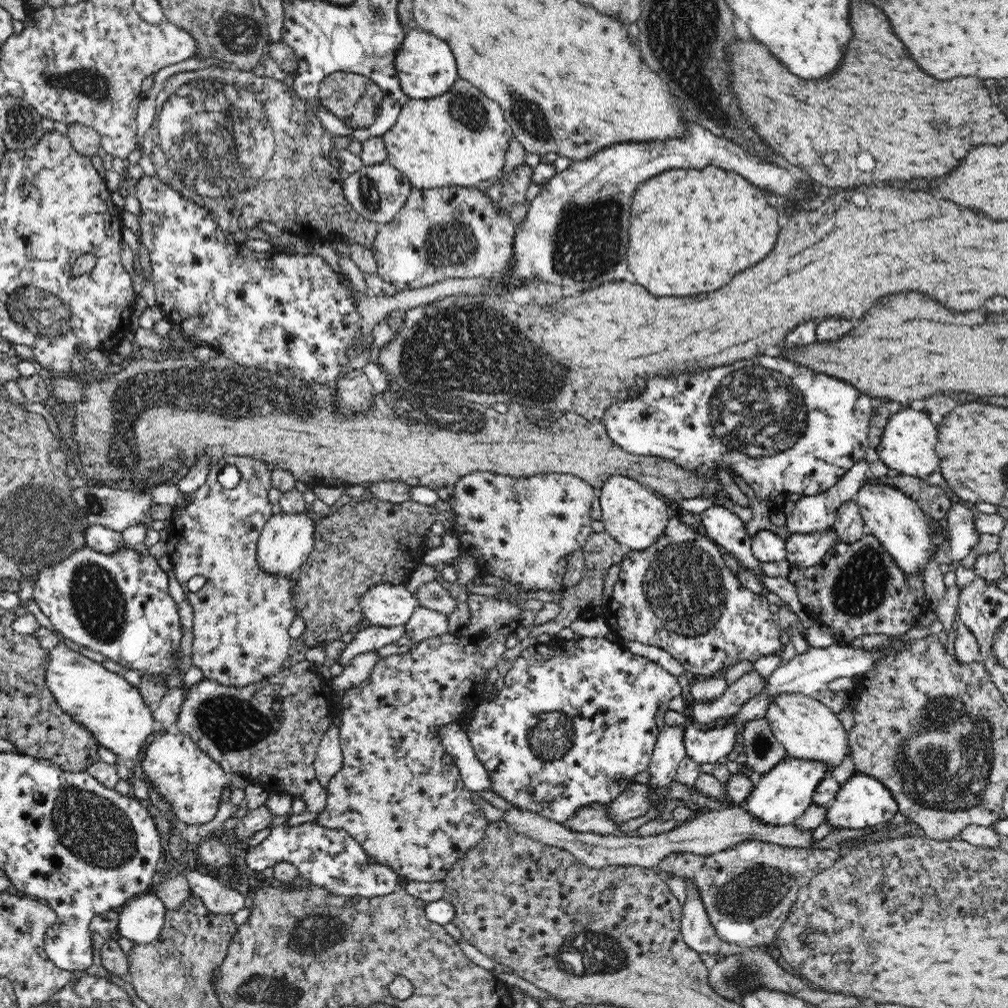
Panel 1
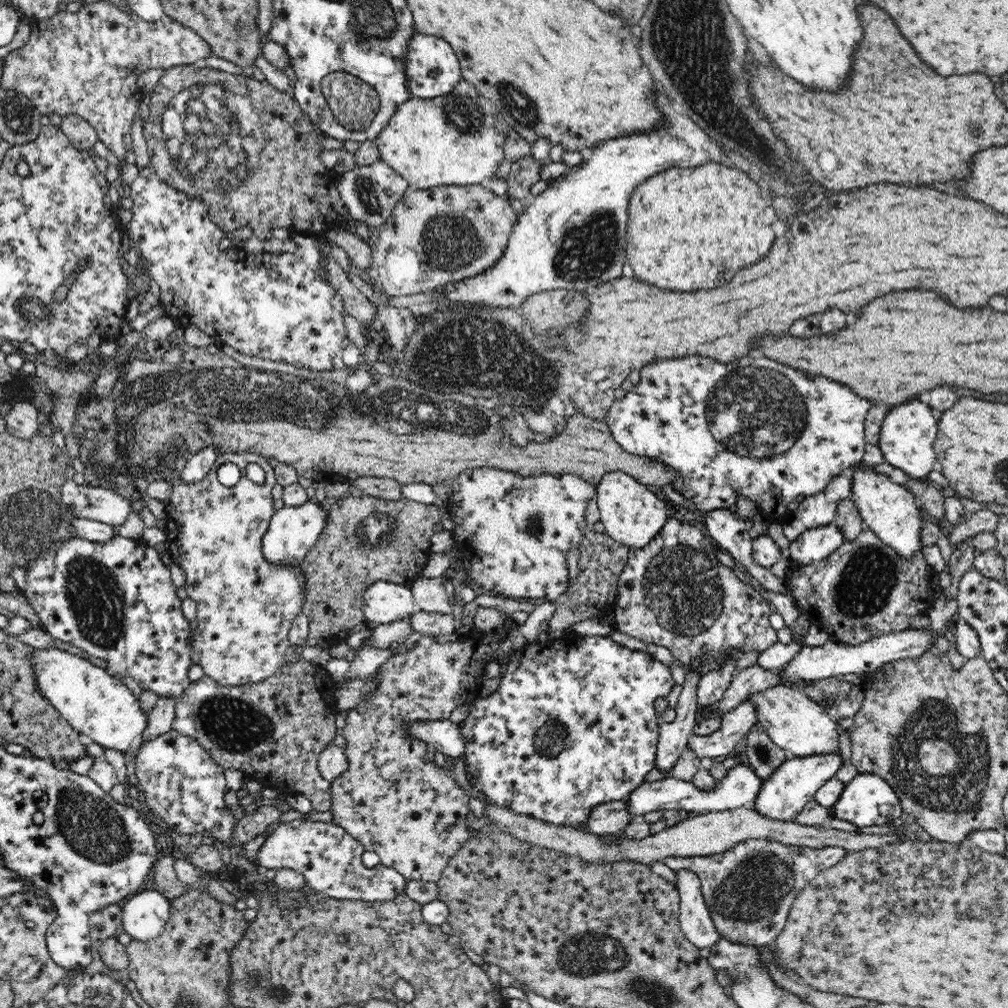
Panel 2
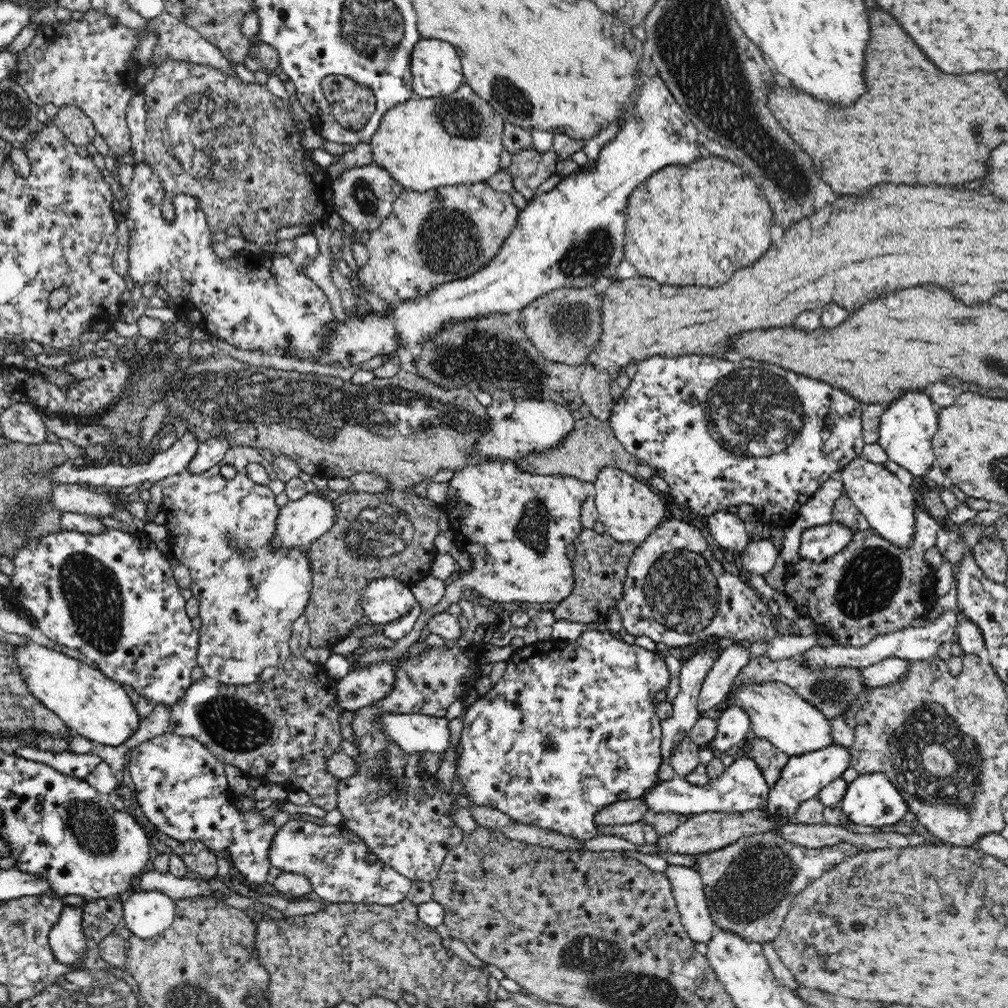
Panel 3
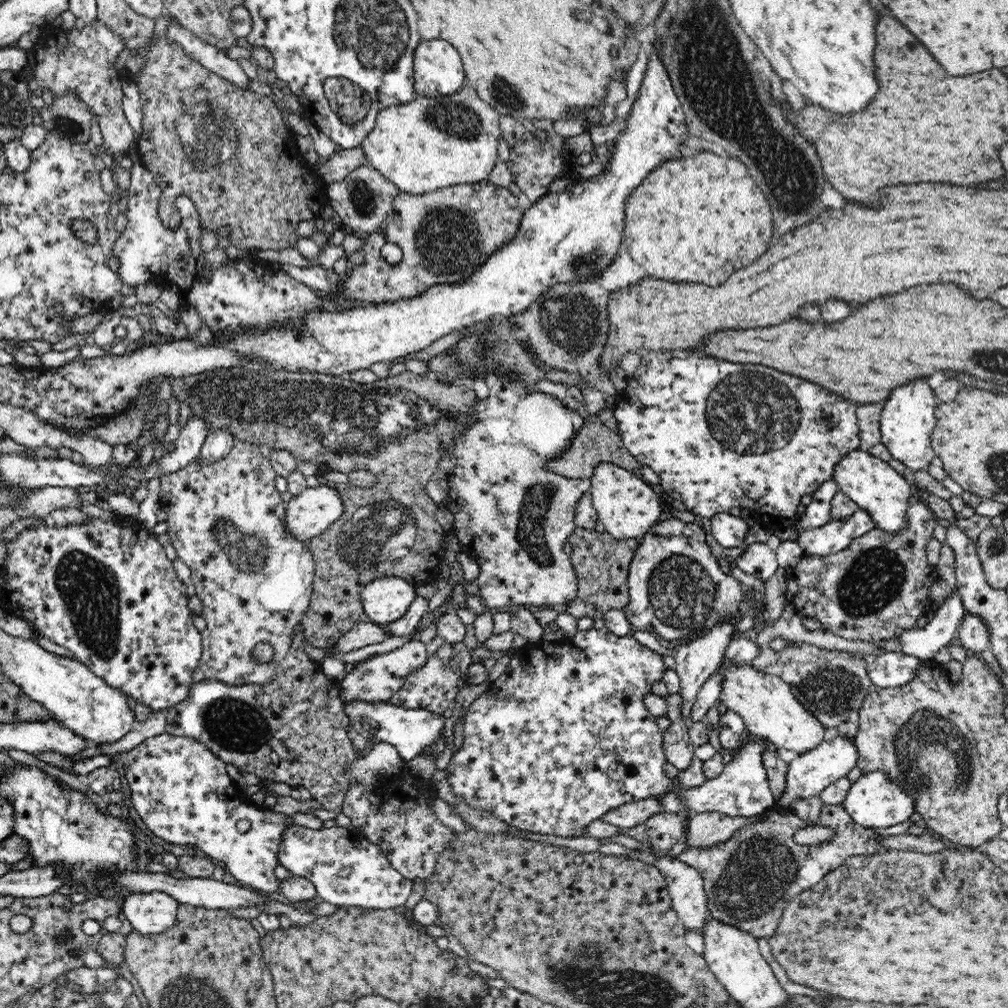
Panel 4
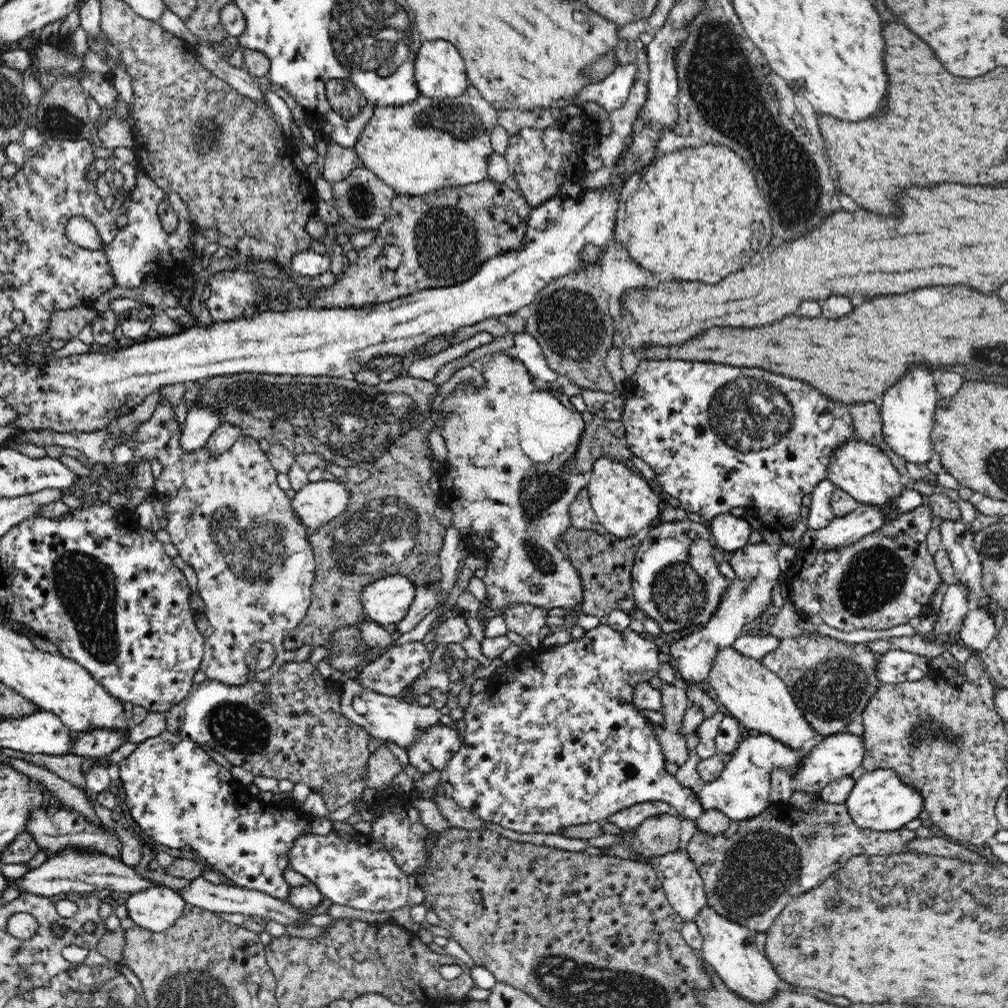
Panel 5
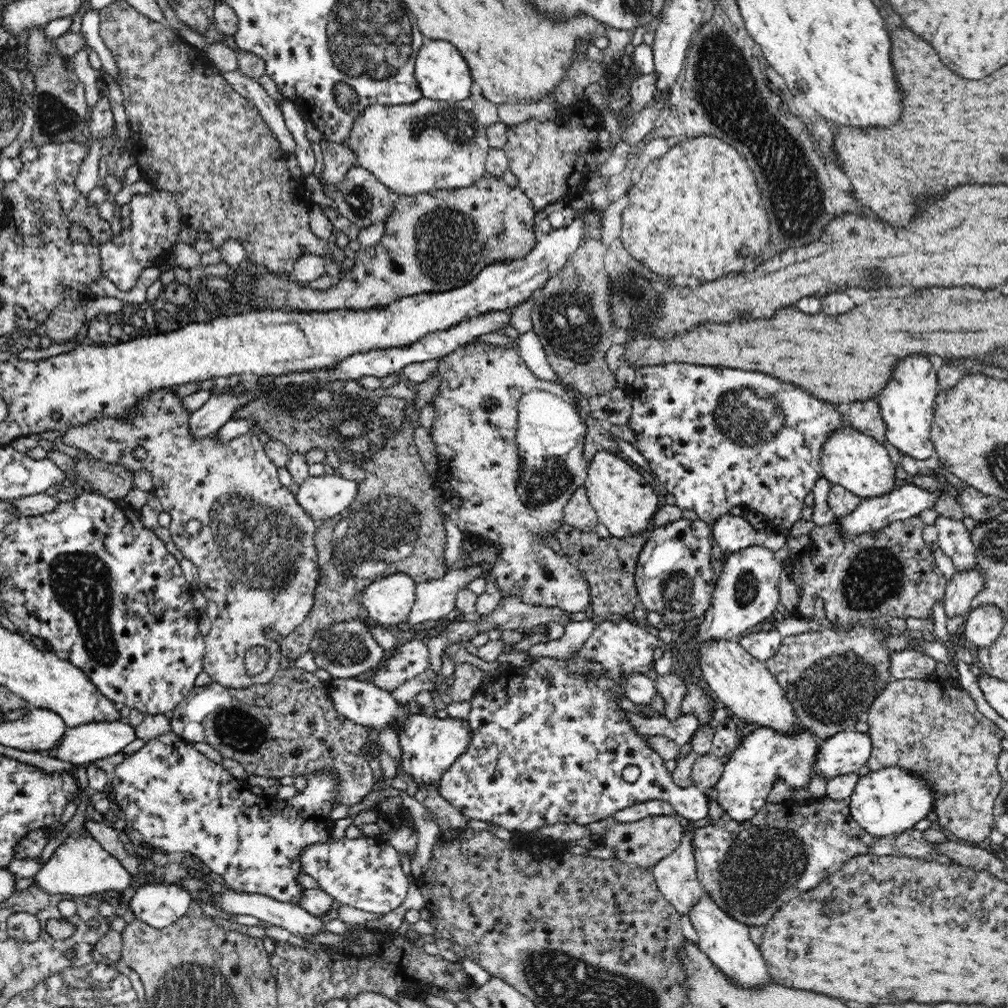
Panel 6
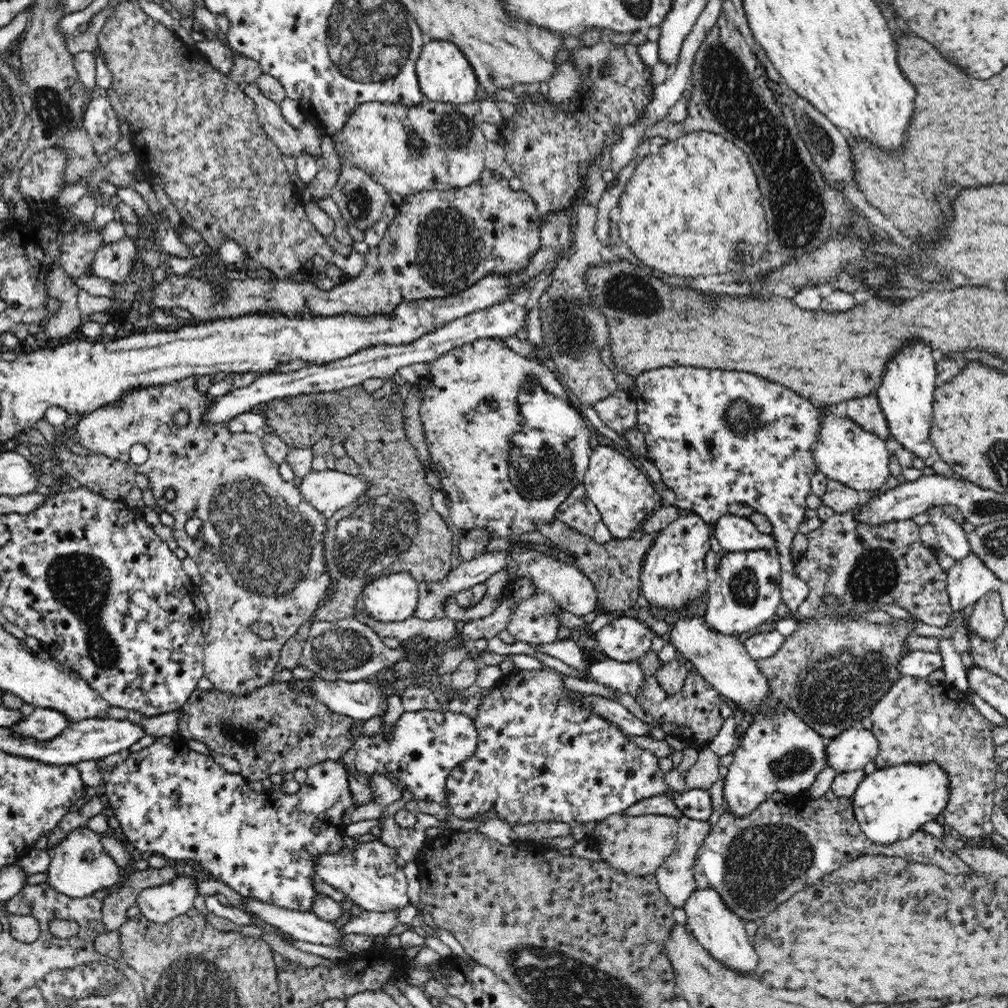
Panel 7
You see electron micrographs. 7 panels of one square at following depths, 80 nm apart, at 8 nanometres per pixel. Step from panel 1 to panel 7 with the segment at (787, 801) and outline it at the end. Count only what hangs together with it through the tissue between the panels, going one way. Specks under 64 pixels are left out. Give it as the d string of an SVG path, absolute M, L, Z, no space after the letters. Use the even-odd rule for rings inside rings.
M848 729L831 738L824 750L826 766L835 774L863 769L874 760L878 752L878 739L871 730Z

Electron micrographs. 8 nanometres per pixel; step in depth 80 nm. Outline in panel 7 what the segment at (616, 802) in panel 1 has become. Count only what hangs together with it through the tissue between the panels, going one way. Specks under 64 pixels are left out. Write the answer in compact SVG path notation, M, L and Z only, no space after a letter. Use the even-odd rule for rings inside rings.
M780 703L778 707L781 709L777 715L754 719L732 753L732 764L725 769L724 786L722 786L724 802L726 810L737 818L746 818L746 815L753 813L762 803L770 803L771 796L776 790L784 792L786 796L808 791L808 788L814 784L816 774L826 768L826 755L824 755L826 745L824 746L822 742L822 736L810 728L786 704L782 706Z

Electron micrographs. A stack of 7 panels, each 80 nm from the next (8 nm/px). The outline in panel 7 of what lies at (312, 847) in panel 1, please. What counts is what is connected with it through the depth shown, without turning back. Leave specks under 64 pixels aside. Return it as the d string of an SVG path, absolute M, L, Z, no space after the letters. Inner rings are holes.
M380 840L355 843L353 849L344 846L336 852L324 852L314 858L314 874L328 886L342 892L344 900L364 911L388 912L408 906L408 883L399 852Z

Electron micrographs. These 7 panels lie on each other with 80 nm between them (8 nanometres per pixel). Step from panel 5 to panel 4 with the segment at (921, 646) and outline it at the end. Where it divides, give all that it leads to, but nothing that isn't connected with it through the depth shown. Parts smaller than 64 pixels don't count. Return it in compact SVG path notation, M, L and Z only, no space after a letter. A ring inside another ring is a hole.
M919 500L912 502L907 510L907 527L896 534L874 527L858 536L845 550L824 557L804 555L792 567L794 579L787 588L786 598L798 615L819 621L823 631L830 631L846 640L862 640L876 643L878 640L894 638L896 629L912 629L917 621L933 608L930 588L938 573L927 559L927 548L933 537L934 527L939 521Z

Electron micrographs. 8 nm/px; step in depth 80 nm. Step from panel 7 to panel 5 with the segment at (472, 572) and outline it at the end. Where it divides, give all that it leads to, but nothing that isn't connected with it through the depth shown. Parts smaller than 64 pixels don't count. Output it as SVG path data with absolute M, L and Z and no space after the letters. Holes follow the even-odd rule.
M433 584L416 588L415 597L413 598L412 605L409 607L408 613L396 626L396 630L400 634L412 630L423 618L428 616L429 612L432 612L437 606L438 608L441 607L440 603L443 602L444 597L438 595L438 592L440 592L438 586L438 584Z

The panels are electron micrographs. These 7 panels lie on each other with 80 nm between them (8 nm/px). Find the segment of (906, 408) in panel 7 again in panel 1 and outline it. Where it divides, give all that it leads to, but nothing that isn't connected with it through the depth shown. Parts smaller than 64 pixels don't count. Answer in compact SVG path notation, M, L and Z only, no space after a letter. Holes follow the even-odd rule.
M899 410L886 423L877 446L879 459L898 474L905 474L908 478L927 480L936 470L939 470L939 456L936 452L938 429L931 421L928 413L916 410Z

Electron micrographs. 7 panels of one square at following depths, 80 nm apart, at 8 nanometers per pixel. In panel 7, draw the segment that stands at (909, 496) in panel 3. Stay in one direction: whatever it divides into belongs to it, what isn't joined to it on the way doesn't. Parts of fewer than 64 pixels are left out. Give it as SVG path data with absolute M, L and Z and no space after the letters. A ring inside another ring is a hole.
M831 412L821 420L821 432L817 436L813 457L822 474L858 492L879 492L891 476L888 467L891 463L890 452L886 448L885 440L867 433L854 421L838 418Z

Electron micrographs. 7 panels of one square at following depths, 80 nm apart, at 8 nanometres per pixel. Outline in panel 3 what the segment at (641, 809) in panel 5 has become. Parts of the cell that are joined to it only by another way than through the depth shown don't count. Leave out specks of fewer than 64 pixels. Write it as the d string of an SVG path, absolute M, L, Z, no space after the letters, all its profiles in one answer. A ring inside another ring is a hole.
M628 799L613 802L604 806L594 814L594 823L597 829L606 826L622 826L640 821L643 816L650 815L642 799Z

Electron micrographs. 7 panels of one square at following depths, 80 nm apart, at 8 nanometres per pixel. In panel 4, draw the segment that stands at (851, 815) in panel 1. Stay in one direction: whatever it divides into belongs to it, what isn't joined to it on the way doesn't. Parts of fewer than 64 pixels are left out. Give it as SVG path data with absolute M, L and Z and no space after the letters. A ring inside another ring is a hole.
M875 770L862 774L851 783L848 794L843 802L848 814L864 828L888 828L896 826L904 820L909 820L910 814L914 814L914 799L902 791L886 771Z

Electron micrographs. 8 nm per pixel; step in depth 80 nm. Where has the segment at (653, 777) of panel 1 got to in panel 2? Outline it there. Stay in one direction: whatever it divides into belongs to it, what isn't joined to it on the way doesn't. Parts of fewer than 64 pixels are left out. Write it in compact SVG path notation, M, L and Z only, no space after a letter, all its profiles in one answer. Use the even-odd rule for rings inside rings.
M696 670L687 674L686 681L683 684L680 694L680 699L678 699L678 704L675 708L677 714L676 720L674 720L674 722L663 722L659 725L654 768L658 769L658 771L662 771L666 777L670 777L670 772L673 769L673 766L687 747L688 736L692 734L695 723L698 720L698 708L700 706L697 701L697 686L702 673L703 671Z

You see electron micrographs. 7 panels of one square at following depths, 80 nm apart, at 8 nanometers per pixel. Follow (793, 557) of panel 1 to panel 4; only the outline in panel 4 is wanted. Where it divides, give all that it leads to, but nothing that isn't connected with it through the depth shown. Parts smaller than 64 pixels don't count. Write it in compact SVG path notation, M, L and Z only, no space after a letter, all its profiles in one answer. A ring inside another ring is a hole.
M859 508L847 519L830 519L824 526L802 530L798 540L804 555L831 556L845 550L855 538L874 527L870 515Z

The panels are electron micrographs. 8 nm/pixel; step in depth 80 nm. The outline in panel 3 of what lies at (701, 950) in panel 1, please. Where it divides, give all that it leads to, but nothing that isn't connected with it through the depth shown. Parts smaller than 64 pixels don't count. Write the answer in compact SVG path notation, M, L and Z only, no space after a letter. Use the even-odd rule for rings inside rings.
M669 865L665 875L672 885L672 892L675 896L684 930L695 943L703 942L707 946L716 934L717 926L712 920L711 912L705 899L701 876L691 868L674 865Z

